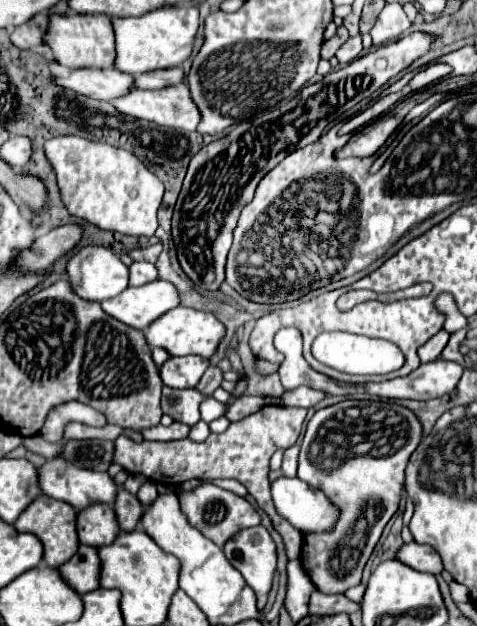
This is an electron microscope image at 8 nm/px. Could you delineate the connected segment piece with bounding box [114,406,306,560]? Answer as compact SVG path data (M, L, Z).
M276 406L276 410L262 410L262 414L252 414L248 418L242 418L238 422L232 422L226 432L222 434L210 434L204 442L192 442L190 438L172 440L172 442L140 442L136 444L128 436L116 438L116 454L114 462L120 464L130 474L142 474L148 480L164 486L178 486L192 478L234 478L240 484L244 484L250 492L250 496L258 502L258 506L270 516L276 532L284 540L286 558L294 560L300 556L302 546L302 534L292 528L288 520L278 516L272 496L270 496L270 458L278 448L290 448L300 432L306 418L304 408L288 408L288 406Z

